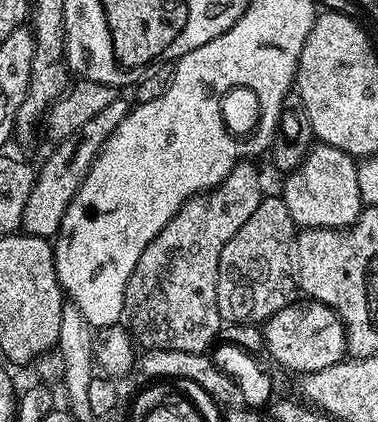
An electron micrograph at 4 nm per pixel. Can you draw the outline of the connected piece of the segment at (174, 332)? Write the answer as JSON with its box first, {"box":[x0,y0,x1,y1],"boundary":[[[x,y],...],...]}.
{"box":[124,162,266,353],"boundary":[[[241,162],[236,164],[227,180],[218,188],[211,188],[207,194],[192,197],[183,204],[162,226],[162,230],[142,250],[142,258],[138,258],[138,266],[134,266],[134,274],[130,274],[130,282],[126,286],[124,311],[126,324],[130,329],[133,341],[141,349],[161,348],[162,350],[192,351],[207,353],[217,343],[216,335],[220,332],[222,321],[218,310],[218,262],[222,258],[222,246],[242,230],[246,218],[258,210],[260,201],[266,195],[266,189],[260,185],[260,172],[255,163]]]}

